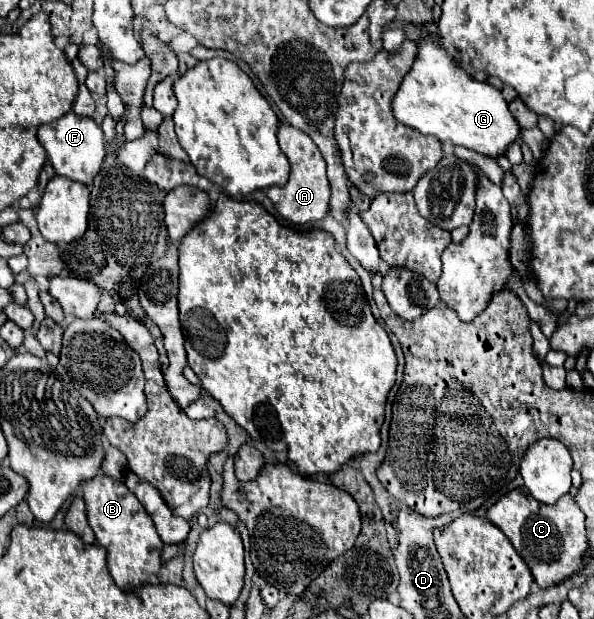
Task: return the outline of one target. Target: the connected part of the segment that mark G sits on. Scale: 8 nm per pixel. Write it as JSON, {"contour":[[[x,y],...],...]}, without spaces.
{"contour":[[[431,39],[419,45],[419,55],[413,69],[405,75],[395,99],[395,119],[423,135],[433,135],[439,141],[451,141],[487,157],[501,157],[509,145],[521,139],[521,127],[509,111],[501,91],[489,83],[473,81],[443,49]]]}

